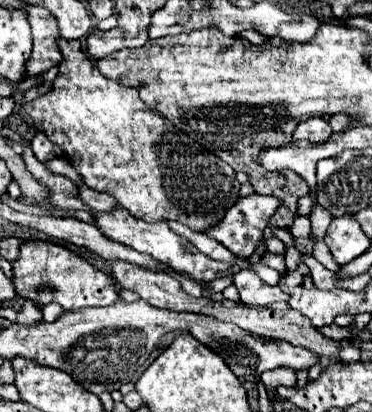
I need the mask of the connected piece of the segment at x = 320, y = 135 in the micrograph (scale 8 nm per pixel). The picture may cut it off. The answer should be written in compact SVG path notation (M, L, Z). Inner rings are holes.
M309 119L305 123L299 123L297 129L293 131L293 141L311 141L311 143L321 143L329 139L333 133L331 125L325 119Z

